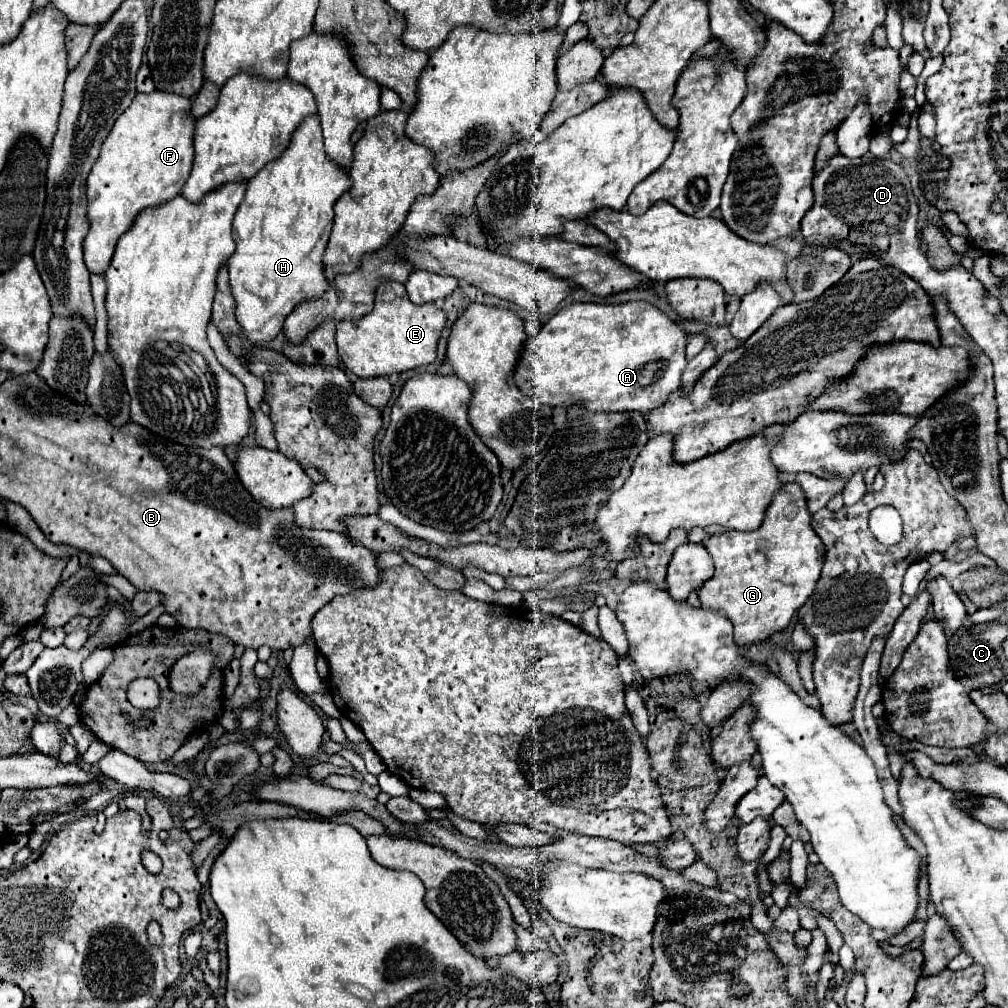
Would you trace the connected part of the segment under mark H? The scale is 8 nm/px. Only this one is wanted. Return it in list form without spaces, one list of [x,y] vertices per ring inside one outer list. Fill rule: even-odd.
[[[318,115],[308,117],[302,125],[298,125],[286,153],[282,153],[276,163],[266,165],[266,169],[262,169],[258,177],[252,177],[248,181],[246,197],[240,203],[238,213],[234,215],[232,237],[236,249],[228,259],[230,287],[236,301],[234,315],[238,325],[242,327],[242,333],[246,335],[246,339],[238,339],[232,335],[226,337],[228,351],[234,357],[242,359],[248,347],[262,347],[276,339],[276,335],[282,331],[284,319],[294,311],[296,305],[318,299],[328,291],[330,285],[324,277],[322,255],[334,225],[334,203],[340,199],[342,193],[346,193],[346,189],[350,189],[350,175],[330,163],[330,159],[326,157]]]

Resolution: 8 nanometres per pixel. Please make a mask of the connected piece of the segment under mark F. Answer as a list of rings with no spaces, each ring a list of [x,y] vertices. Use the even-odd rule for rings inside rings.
[[[138,93],[104,139],[100,157],[90,171],[86,185],[86,219],[90,231],[82,241],[82,247],[90,273],[106,273],[120,235],[134,225],[140,211],[170,201],[186,183],[192,169],[192,133],[196,125],[190,115],[190,103],[192,101],[186,101],[186,97],[174,93]]]

